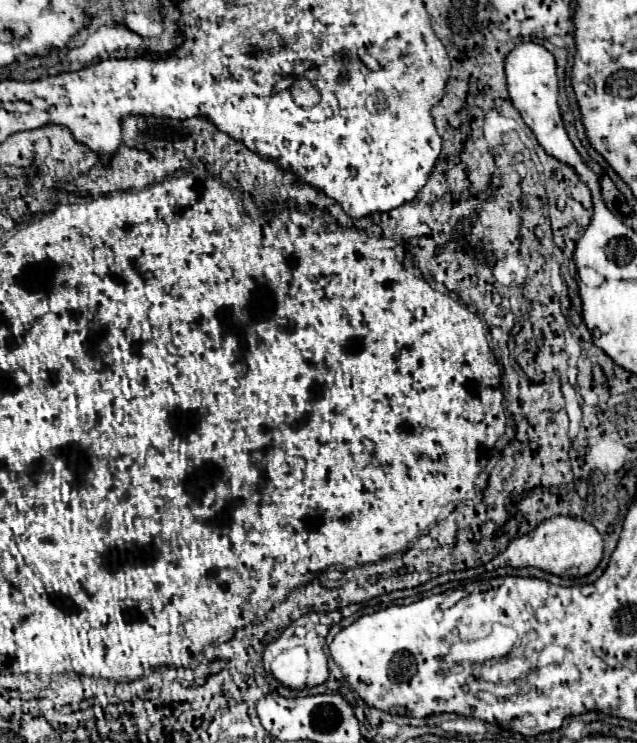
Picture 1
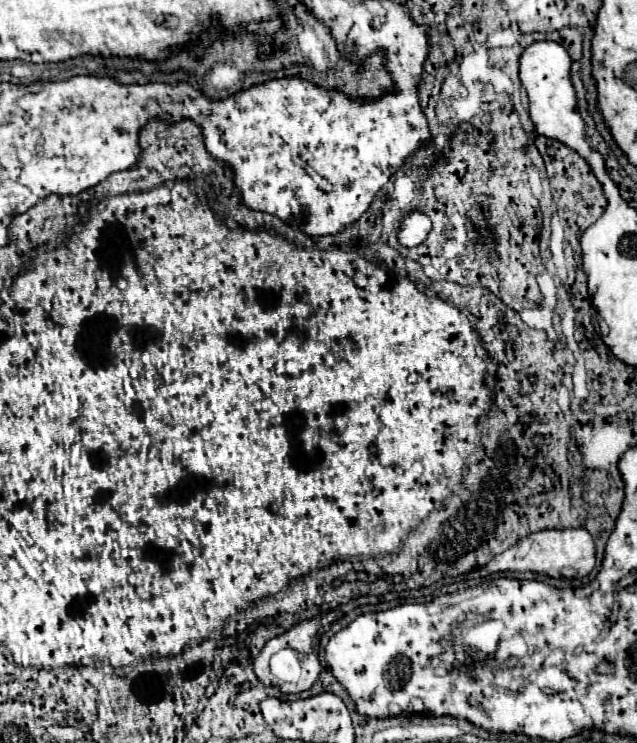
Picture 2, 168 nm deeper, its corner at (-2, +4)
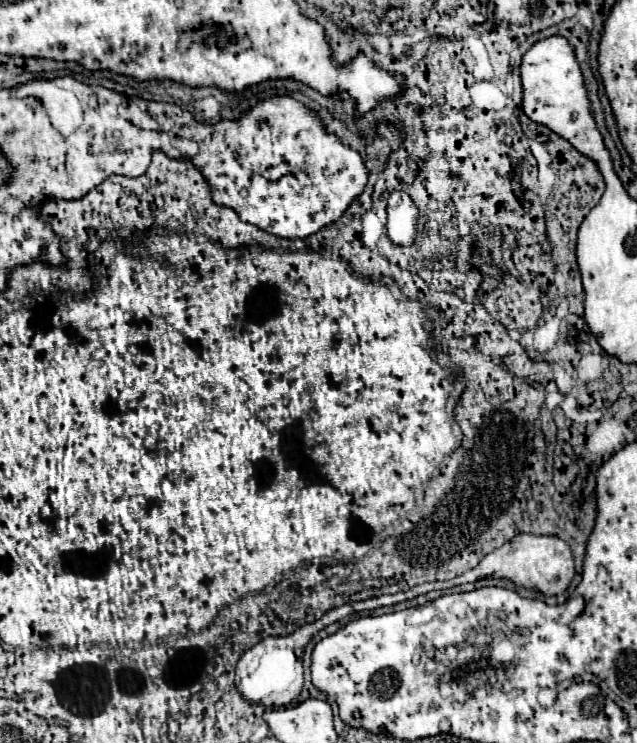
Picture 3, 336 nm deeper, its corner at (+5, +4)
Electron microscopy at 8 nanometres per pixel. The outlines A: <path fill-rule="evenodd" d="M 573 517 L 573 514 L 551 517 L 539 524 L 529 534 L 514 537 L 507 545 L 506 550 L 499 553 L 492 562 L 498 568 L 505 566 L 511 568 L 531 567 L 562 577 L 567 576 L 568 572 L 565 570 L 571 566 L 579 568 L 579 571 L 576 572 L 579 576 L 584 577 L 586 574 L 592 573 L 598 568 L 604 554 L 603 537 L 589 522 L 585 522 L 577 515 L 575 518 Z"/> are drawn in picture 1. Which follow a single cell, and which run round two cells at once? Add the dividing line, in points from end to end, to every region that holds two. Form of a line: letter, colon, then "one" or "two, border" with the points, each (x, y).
A: one

